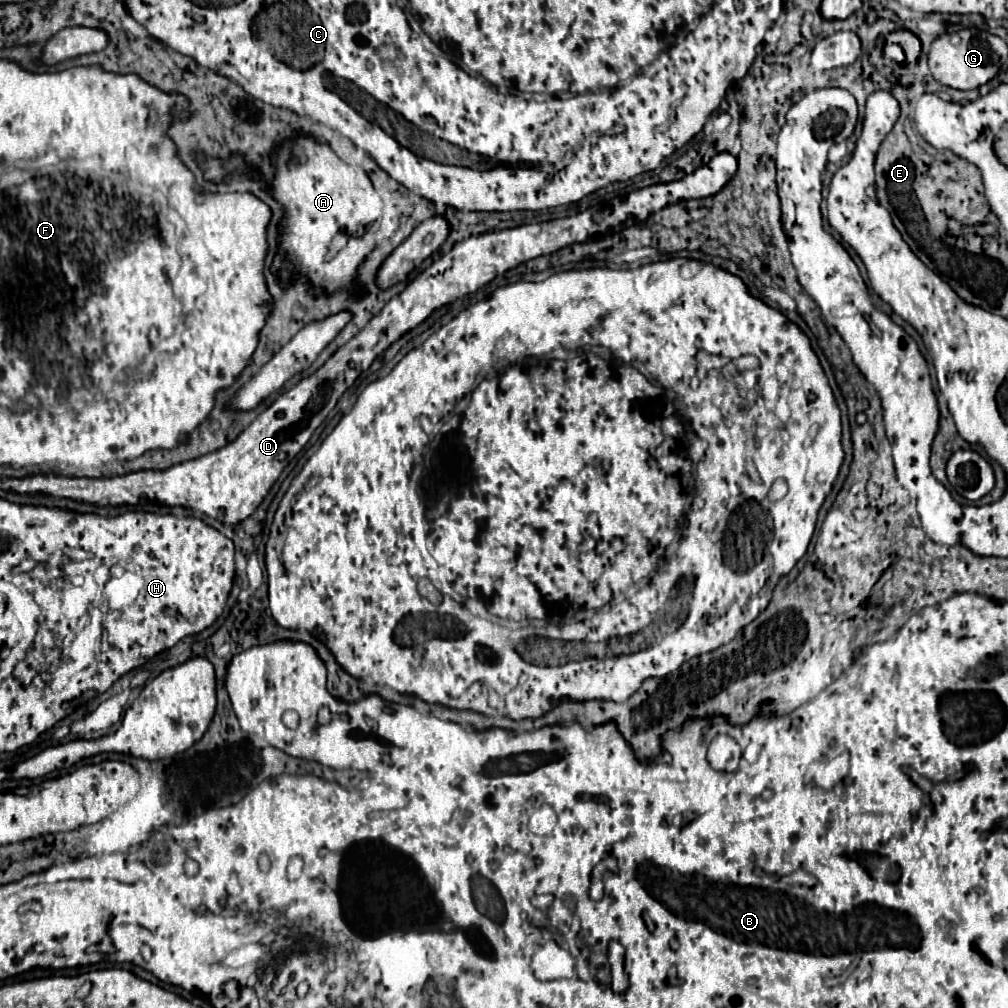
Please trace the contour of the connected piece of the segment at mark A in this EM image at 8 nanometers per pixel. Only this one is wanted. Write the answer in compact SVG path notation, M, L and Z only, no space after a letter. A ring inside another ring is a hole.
M305 136L295 138L293 144L281 146L275 160L277 160L277 166L275 166L277 172L275 172L271 190L273 190L273 196L285 206L287 222L285 222L285 234L281 236L281 252L275 256L271 270L281 270L281 268L291 266L293 270L307 274L315 286L323 286L327 292L333 292L337 288L351 288L355 270L367 254L367 244L349 244L347 242L347 246L341 248L333 258L327 258L327 248L339 230L347 230L351 240L355 240L355 238L363 236L363 228L367 224L371 224L373 220L377 220L381 216L381 198L373 190L369 176L361 168L347 166L333 154L333 150L329 150L327 146L317 144L313 138L305 138ZM289 254L299 256L301 262L297 264L295 260L287 260Z

